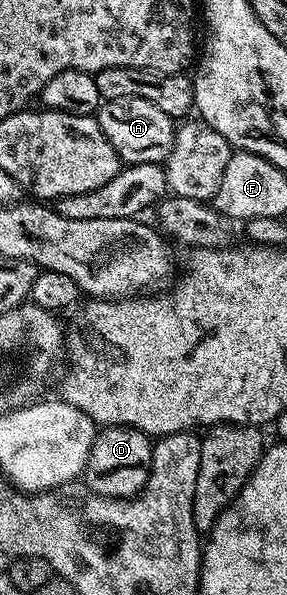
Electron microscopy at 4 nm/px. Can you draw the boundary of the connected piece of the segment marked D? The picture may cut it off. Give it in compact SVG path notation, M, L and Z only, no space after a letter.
M105 426L96 433L89 460L81 475L83 485L97 496L133 498L143 490L151 471L152 439L132 426Z

